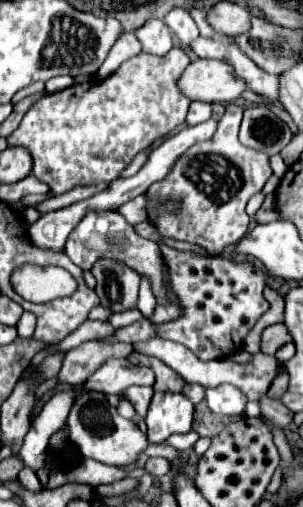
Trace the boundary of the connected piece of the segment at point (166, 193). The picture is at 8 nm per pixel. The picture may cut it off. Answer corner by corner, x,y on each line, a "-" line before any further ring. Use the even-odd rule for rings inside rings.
227,103
219,129
209,141
191,145
173,165
165,179
147,189
147,199
153,205
153,225
159,235
187,241
203,247
209,255
219,255
227,245
235,245
249,229
245,205
251,195
259,193
271,177
269,155
247,149
237,139
237,129
243,117
243,107
-
167,203
177,203
175,211
167,211

